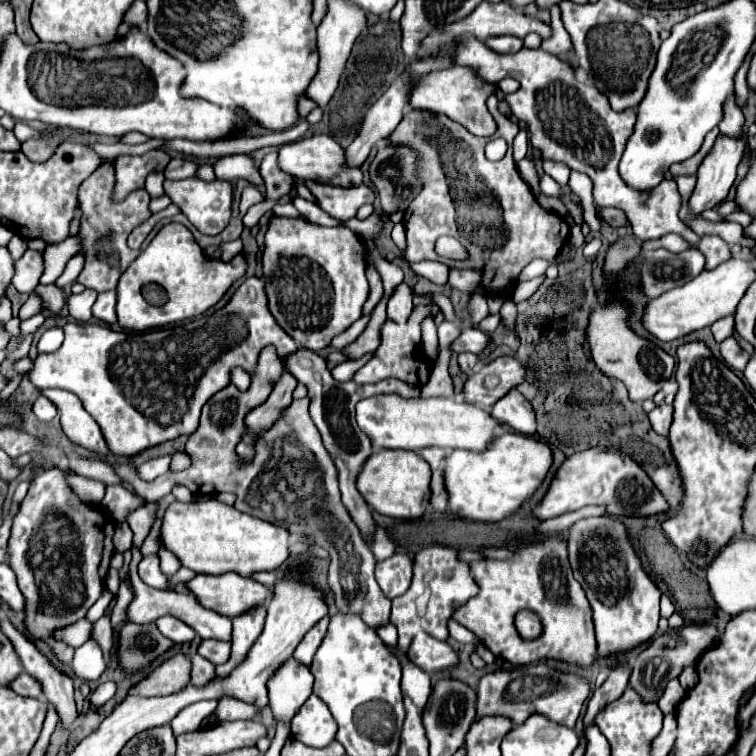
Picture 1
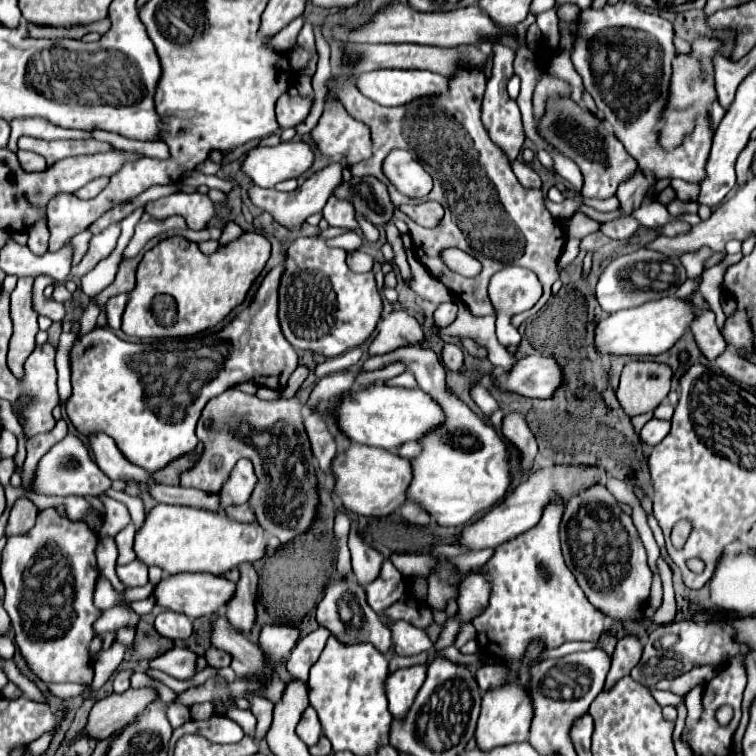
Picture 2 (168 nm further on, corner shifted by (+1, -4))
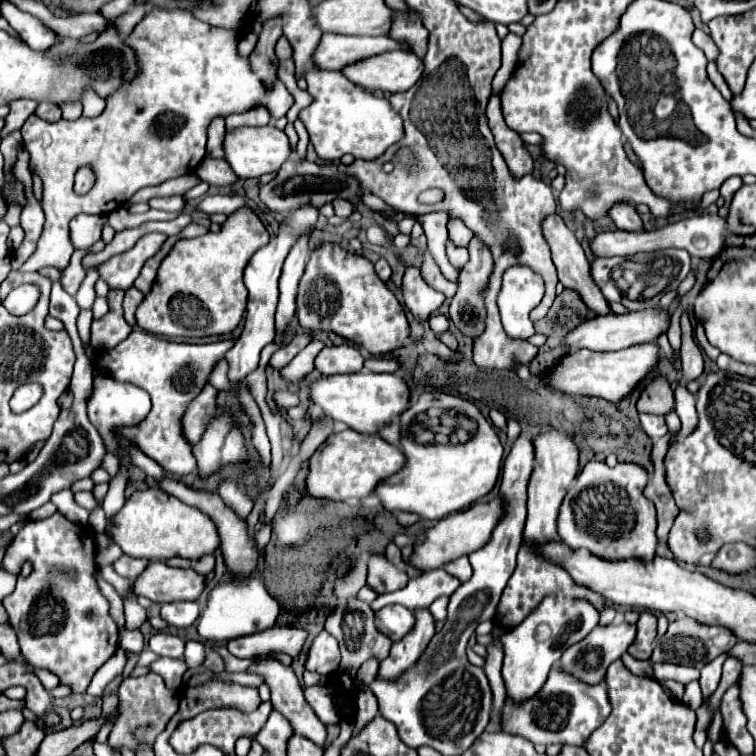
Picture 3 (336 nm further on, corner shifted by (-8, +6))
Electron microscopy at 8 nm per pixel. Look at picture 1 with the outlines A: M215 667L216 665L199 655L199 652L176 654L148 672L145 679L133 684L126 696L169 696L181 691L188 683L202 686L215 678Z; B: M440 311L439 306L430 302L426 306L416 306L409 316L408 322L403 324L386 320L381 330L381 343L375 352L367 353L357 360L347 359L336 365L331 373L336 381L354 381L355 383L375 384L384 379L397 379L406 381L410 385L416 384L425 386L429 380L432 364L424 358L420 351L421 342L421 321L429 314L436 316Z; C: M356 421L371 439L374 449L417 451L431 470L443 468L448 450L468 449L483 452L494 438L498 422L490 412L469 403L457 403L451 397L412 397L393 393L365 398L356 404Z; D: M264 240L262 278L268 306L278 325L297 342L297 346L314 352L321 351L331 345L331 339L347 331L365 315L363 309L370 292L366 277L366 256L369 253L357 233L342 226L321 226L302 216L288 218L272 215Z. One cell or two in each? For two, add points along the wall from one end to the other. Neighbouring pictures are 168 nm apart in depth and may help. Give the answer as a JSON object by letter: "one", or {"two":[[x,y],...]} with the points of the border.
{"A":{"two":[[184,654],[189,661],[190,682]]},"B":{"two":[[374,352],[370,359],[350,380]]},"C":{"two":[[447,450],[439,446],[429,446],[417,451]]},"D":"one"}

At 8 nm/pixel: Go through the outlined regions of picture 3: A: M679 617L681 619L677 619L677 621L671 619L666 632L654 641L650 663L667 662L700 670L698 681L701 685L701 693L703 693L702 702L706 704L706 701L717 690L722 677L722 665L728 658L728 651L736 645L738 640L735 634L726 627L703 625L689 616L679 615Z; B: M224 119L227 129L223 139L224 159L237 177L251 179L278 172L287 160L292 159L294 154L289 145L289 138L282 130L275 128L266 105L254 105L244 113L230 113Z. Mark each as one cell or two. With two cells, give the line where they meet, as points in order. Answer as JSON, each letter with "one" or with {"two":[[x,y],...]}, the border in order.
{"A":{"two":[[727,652],[722,652],[700,670]]},"B":{"two":[[272,123],[262,126],[241,125],[227,129]]}}

